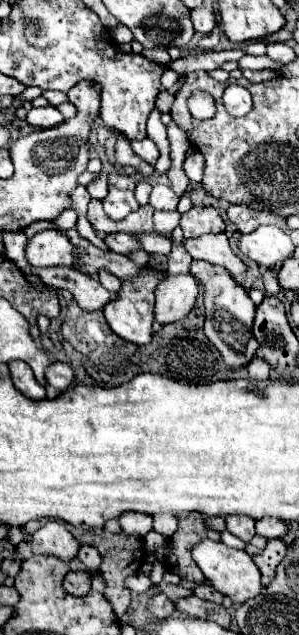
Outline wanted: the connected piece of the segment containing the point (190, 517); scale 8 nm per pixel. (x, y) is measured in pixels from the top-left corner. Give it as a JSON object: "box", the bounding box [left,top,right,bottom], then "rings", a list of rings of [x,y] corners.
{"box":[167,514,219,584],"rings":[[[187,514],[179,518],[179,528],[169,540],[169,550],[171,554],[167,556],[167,570],[175,572],[181,576],[185,582],[195,582],[201,584],[205,582],[203,572],[191,558],[191,548],[203,538],[219,540],[219,532],[209,528],[205,518],[201,514]]]}

